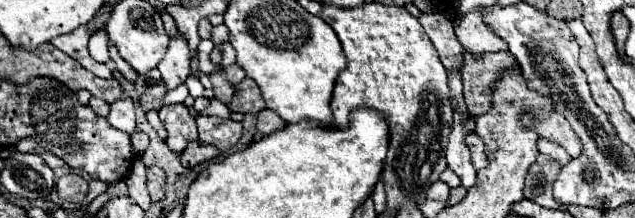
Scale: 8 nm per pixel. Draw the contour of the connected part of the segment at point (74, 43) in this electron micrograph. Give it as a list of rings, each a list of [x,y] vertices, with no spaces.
[[[89,22],[85,26],[79,26],[73,34],[65,34],[61,38],[55,38],[51,44],[57,46],[59,50],[63,50],[65,54],[69,54],[71,58],[75,58],[83,68],[87,68],[89,72],[97,74],[99,78],[111,78],[113,76],[111,68],[107,64],[103,64],[103,62],[97,62],[87,52],[87,40],[89,40],[91,28],[93,28],[93,22]]]

